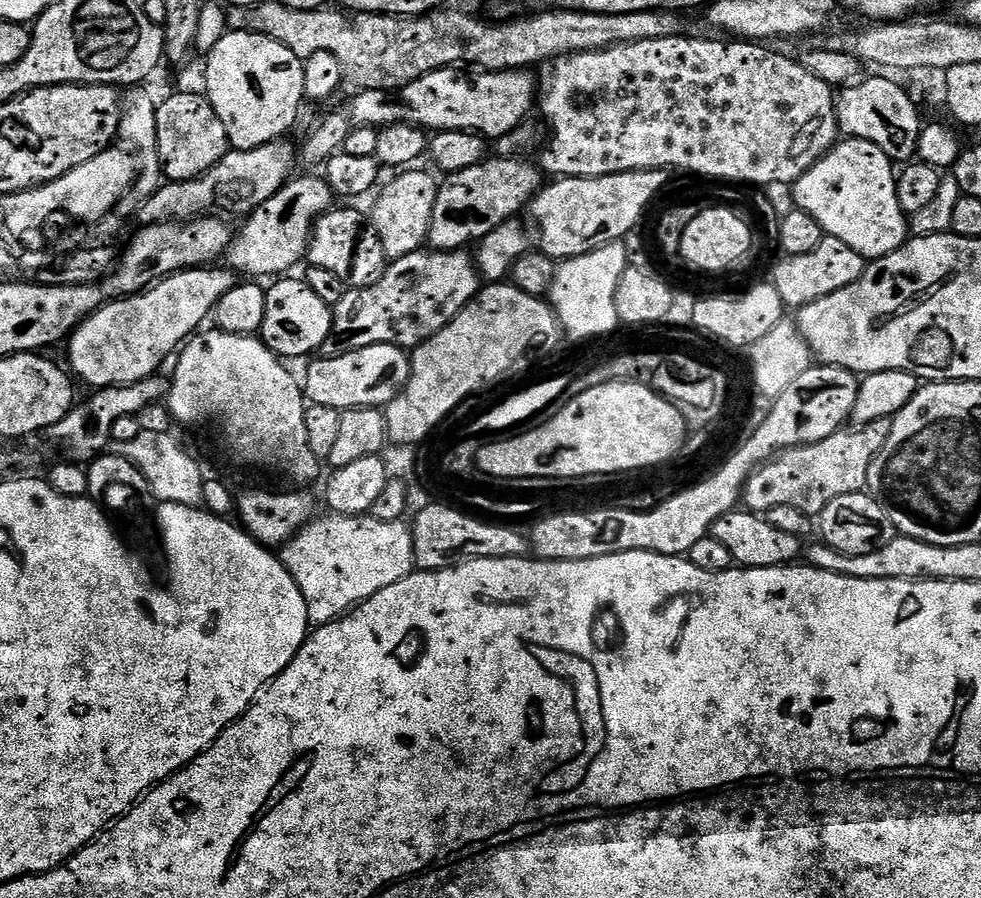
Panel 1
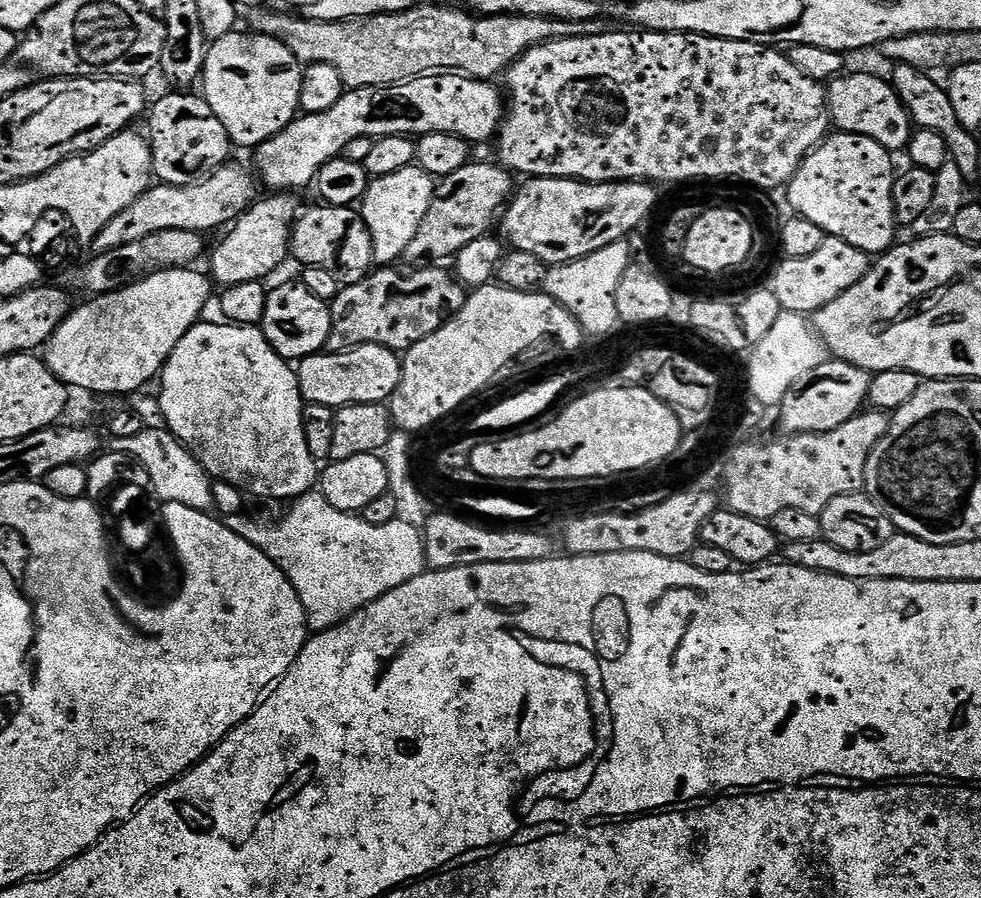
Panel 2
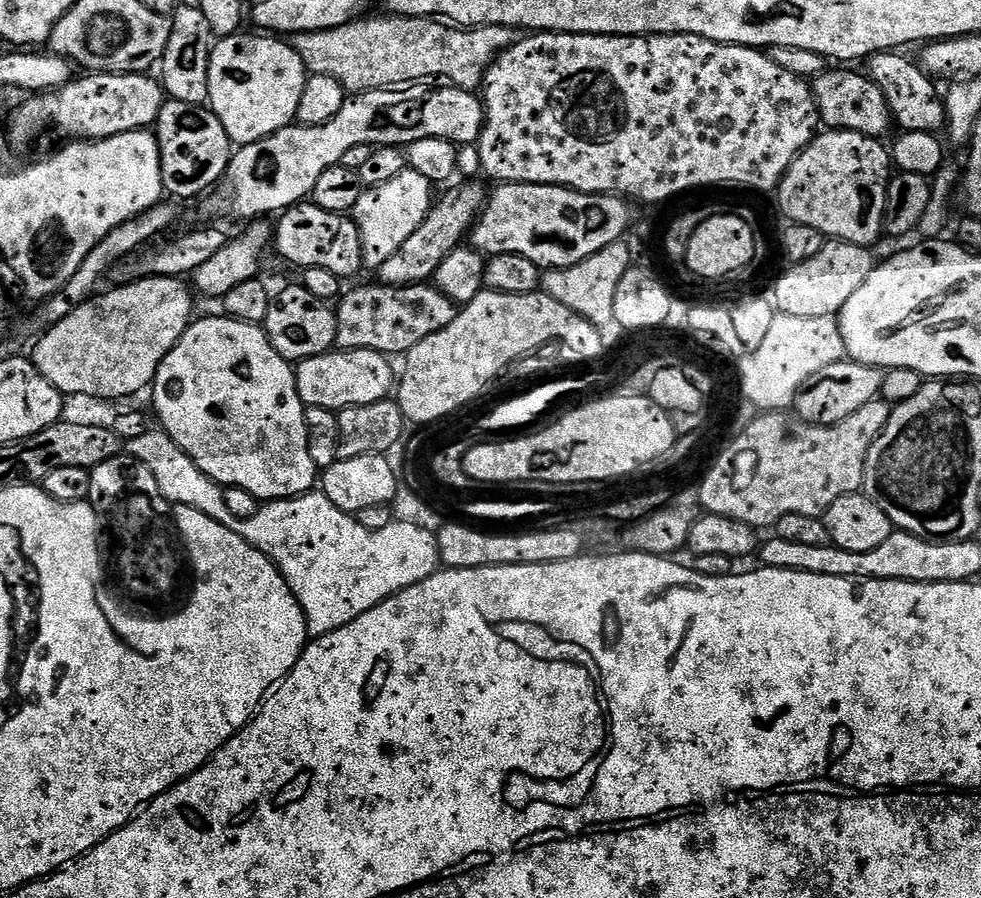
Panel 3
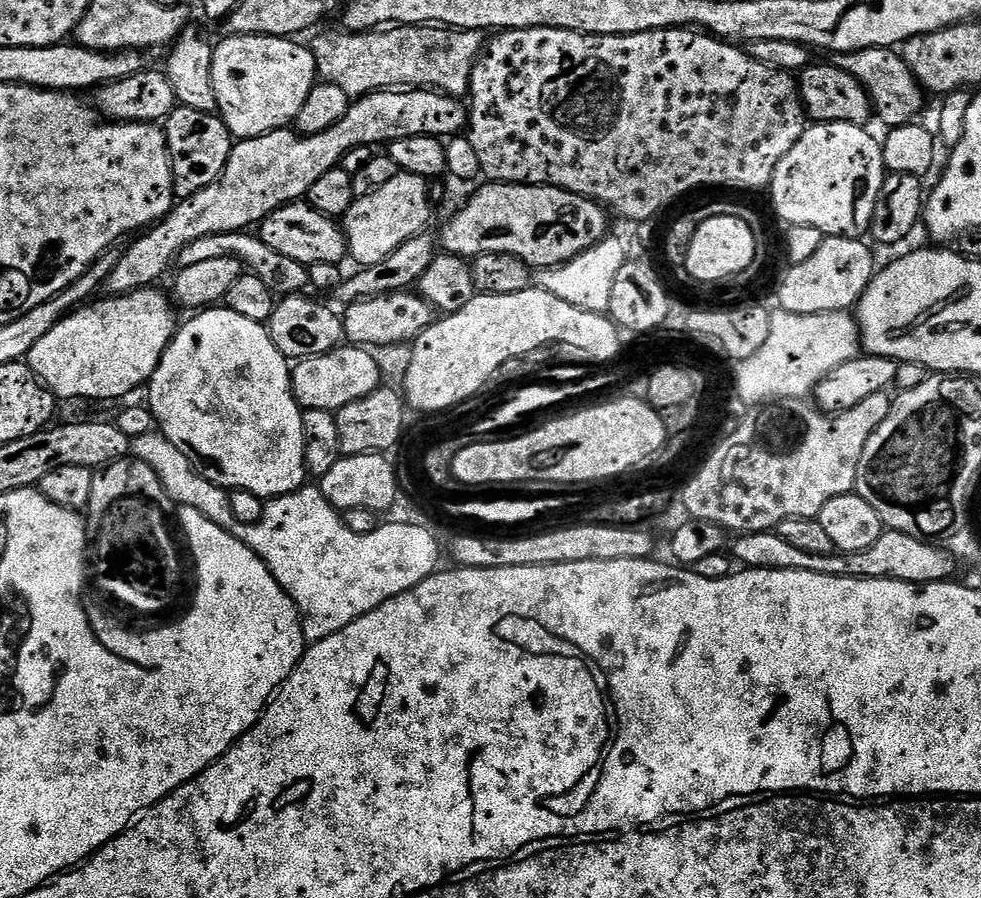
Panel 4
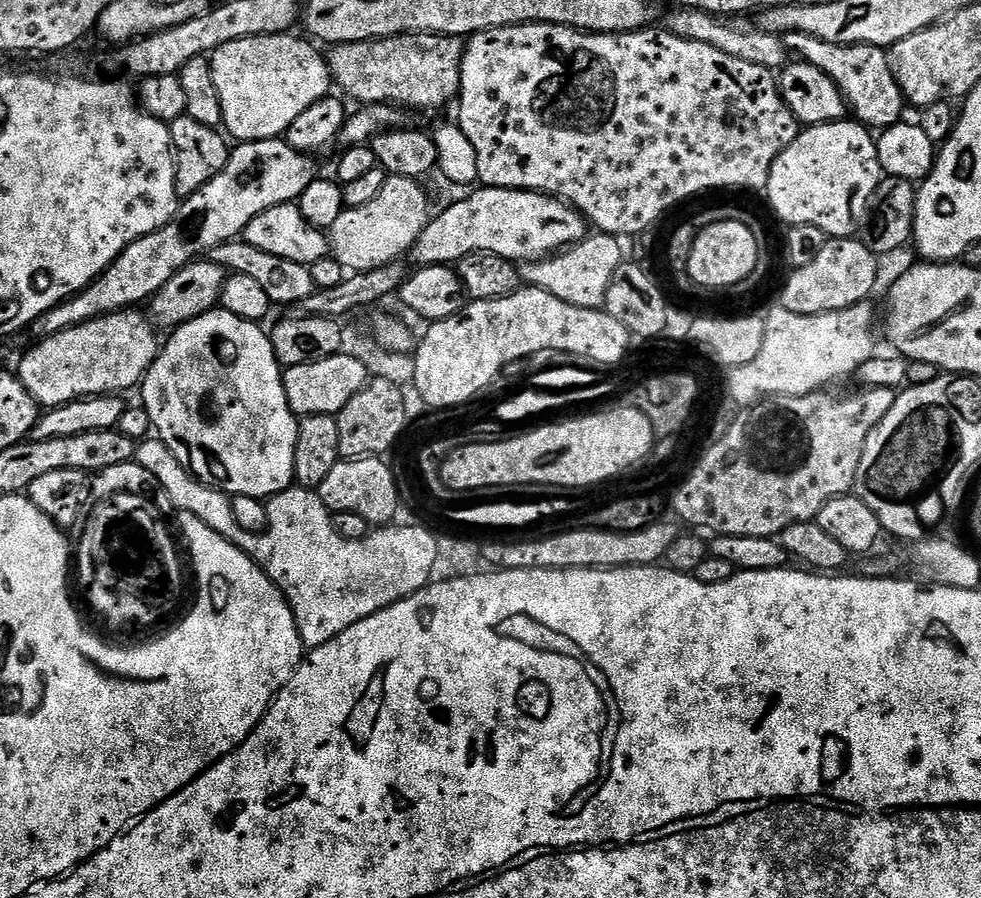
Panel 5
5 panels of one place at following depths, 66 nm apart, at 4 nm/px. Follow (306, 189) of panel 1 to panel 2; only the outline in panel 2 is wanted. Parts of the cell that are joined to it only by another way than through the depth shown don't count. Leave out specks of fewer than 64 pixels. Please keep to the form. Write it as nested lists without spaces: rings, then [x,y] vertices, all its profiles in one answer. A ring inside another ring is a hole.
[[[268,194],[265,198],[257,199],[251,208],[245,210],[237,220],[223,233],[220,245],[212,252],[212,272],[210,276],[217,285],[224,284],[225,289],[233,288],[239,284],[245,284],[251,280],[267,281],[267,276],[283,262],[284,256],[289,255],[292,243],[292,226],[296,223],[298,207],[296,208],[295,195],[292,194]]]

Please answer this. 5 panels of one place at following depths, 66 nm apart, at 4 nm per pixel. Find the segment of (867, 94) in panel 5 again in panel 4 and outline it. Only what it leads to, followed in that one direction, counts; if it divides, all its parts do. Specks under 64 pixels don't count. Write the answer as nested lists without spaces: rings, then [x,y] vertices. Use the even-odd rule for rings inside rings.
[[[867,48],[865,52],[842,52],[835,57],[837,68],[846,70],[868,92],[872,99],[875,119],[885,124],[885,129],[900,128],[909,123],[924,108],[926,93],[899,51],[890,48]]]

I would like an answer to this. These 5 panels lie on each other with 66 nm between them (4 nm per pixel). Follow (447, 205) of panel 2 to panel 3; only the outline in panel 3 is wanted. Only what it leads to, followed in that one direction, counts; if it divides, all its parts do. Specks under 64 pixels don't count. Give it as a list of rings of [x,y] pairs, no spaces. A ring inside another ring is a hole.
[[[464,182],[461,188],[456,188],[453,192],[448,192],[444,197],[437,199],[433,203],[432,209],[428,211],[428,217],[410,234],[410,238],[396,253],[386,258],[382,266],[375,269],[374,276],[379,283],[389,284],[395,288],[405,288],[411,284],[423,284],[431,281],[435,277],[438,266],[446,254],[450,254],[455,248],[461,247],[460,240],[469,235],[472,225],[476,223],[476,218],[483,210],[486,203],[486,188],[480,182]]]

